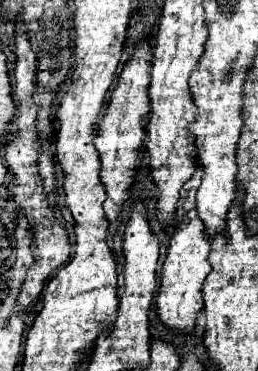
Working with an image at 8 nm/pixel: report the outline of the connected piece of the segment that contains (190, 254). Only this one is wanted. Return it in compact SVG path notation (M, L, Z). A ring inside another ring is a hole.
M197 167L197 173L183 185L181 189L181 197L177 203L177 229L171 235L171 245L167 251L167 259L161 271L161 287L159 287L159 295L157 295L157 315L159 321L183 335L189 335L195 329L197 323L197 313L203 309L203 301L201 301L201 285L205 283L207 275L209 275L209 251L211 251L211 243L209 239L203 235L203 221L197 215L195 209L195 193L197 187L201 183L203 177L203 169Z

